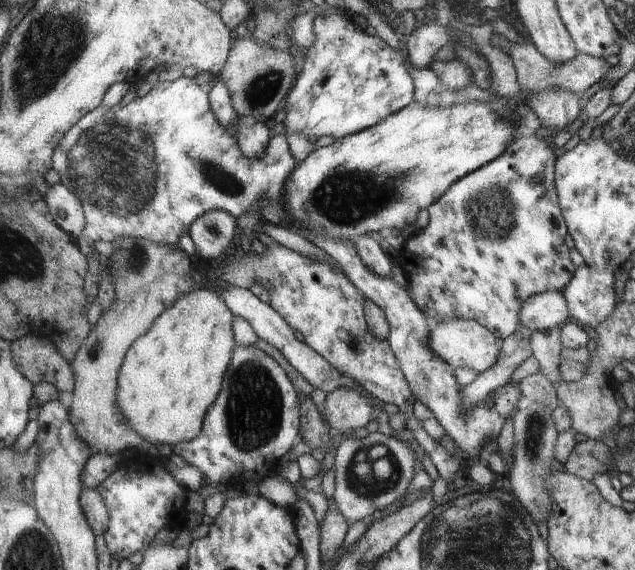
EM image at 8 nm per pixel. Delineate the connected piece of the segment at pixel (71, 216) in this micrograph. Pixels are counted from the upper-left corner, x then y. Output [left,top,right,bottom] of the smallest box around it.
[45,182,89,238]

